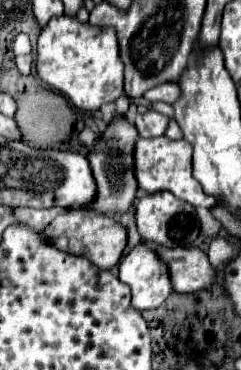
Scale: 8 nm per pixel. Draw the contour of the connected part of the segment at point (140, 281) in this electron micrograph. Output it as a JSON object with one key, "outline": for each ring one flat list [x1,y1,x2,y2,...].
{"outline":[[144,244,136,246,120,260,120,280,128,282,132,290,132,306,138,312,158,308,172,292,164,262]]}

